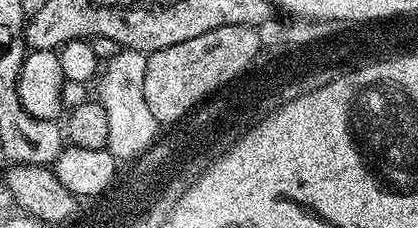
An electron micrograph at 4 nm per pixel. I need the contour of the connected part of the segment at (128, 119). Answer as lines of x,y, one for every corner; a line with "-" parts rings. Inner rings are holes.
122,49
119,54
104,63
99,74
99,81
101,80
99,101
107,112
107,128
109,129
107,148
114,156
142,155
154,145
156,138
153,137
159,130
159,123
155,120
155,116
151,116
151,108
147,108
147,100
143,100
145,59
146,55
139,51

